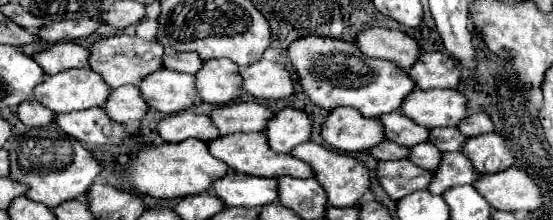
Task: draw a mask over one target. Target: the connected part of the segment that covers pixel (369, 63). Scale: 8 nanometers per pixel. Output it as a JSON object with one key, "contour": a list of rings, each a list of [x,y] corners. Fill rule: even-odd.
{"contour":[[[308,35],[308,37],[296,39],[294,43],[288,45],[286,57],[290,59],[294,71],[298,73],[298,83],[300,83],[304,95],[314,105],[318,105],[326,111],[332,111],[334,107],[354,107],[364,117],[376,117],[380,113],[396,111],[400,107],[400,101],[414,89],[412,79],[406,77],[406,73],[402,73],[402,69],[398,65],[392,65],[392,61],[366,57],[364,53],[360,53],[360,49],[354,43],[346,43],[346,41],[338,41],[338,39],[330,39],[330,37]]]}

